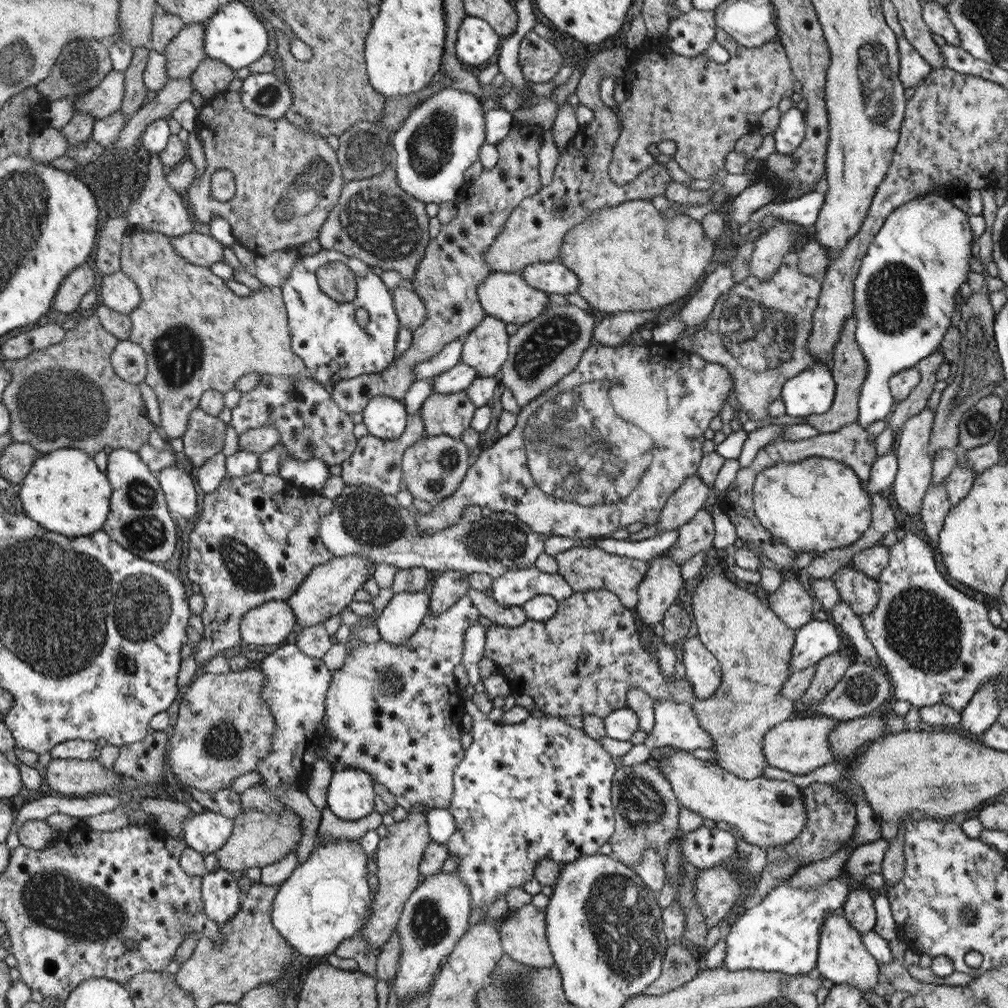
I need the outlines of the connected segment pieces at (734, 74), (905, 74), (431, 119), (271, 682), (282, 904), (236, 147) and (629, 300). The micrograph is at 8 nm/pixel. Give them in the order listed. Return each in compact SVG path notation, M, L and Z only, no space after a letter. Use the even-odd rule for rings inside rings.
M713 28L713 38L719 46L723 46L729 54L727 64L715 64L705 60L703 56L685 58L671 52L671 46L667 44L667 36L661 42L645 40L635 52L631 52L629 66L625 74L621 76L627 86L627 98L617 104L619 120L621 120L621 134L617 138L617 144L613 148L613 160L609 166L609 176L615 184L623 186L637 178L643 170L647 170L653 164L653 156L647 152L649 146L657 146L661 142L677 142L677 154L675 162L693 178L711 180L719 170L723 170L725 156L733 152L735 142L757 130L759 116L769 110L777 108L777 104L783 98L791 98L793 90L791 84L795 82L795 76L789 68L785 48L781 44L769 42L761 48L745 48L739 42L735 42L725 30Z
M903 36L897 40L899 48L899 80L903 88L919 86L931 72L931 66L915 52L915 48Z
M443 88L435 92L433 96L419 102L407 120L401 124L401 128L395 130L391 136L391 152L393 152L393 168L397 172L399 186L409 194L409 198L421 202L421 204L443 204L453 202L457 188L463 182L463 172L479 160L479 150L485 146L485 110L481 110L485 100L479 96L467 94L459 88Z
M285 644L277 648L261 662L259 668L267 676L263 698L273 710L277 732L273 736L273 752L269 752L269 756L255 768L255 772L263 776L257 784L277 788L295 782L295 786L301 786L301 780L305 780L311 764L317 760L315 752L321 746L321 736L315 736L313 730L323 718L323 704L329 690L329 670L321 658L305 656L297 644Z
M351 840L327 844L325 848L311 852L307 862L291 872L273 900L271 920L295 954L325 960L335 954L343 940L361 932L361 926L369 916L369 882L365 880L365 874L365 856L359 844Z
M223 90L203 102L193 132L197 132L207 160L205 174L187 188L189 208L195 220L199 220L199 224L211 224L213 220L227 220L235 242L243 244L257 256L269 256L281 250L297 250L299 246L319 236L323 224L329 218L329 212L337 208L337 200L345 184L337 152L331 148L331 144L327 144L325 138L301 132L287 118L271 122L269 118L255 116L241 104L241 94L229 90ZM217 170L229 170L235 178L235 196L227 202L217 202L215 198L211 198L209 180Z
M625 202L615 208L605 208L597 212L595 218L585 220L573 228L563 244L561 264L575 272L579 278L577 294L583 296L593 308L607 312L609 316L621 312L651 312L661 310L665 304L675 302L677 298L697 290L703 282L705 266L711 262L715 252L715 240L711 240L703 226L689 216L677 214L675 218L663 216L663 212L655 210L651 202Z

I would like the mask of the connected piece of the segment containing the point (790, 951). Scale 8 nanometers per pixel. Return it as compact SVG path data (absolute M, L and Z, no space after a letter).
M845 870L827 882L819 882L815 888L793 888L787 886L787 882L775 886L763 900L759 900L757 906L747 908L723 938L727 946L723 966L727 970L783 974L815 972L821 946L821 926L829 914L841 914L853 888L855 884Z

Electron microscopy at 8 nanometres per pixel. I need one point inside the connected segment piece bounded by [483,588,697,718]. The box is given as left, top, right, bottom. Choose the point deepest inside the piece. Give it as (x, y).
(584, 660)

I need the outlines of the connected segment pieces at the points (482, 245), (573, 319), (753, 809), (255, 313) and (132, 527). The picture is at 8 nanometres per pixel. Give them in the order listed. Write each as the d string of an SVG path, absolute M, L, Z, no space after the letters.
M517 126L497 144L499 162L491 170L483 170L477 180L469 182L467 188L453 202L457 216L449 224L441 224L439 234L431 240L429 248L425 248L423 260L417 264L417 272L413 278L413 292L423 300L427 310L427 320L413 332L413 342L409 350L395 358L391 368L381 374L357 376L351 380L341 380L331 388L331 394L337 406L353 416L365 412L369 400L377 396L389 396L395 400L403 400L413 378L413 366L417 362L429 360L437 356L447 344L453 340L467 336L485 320L485 308L479 300L479 286L489 278L495 270L485 260L485 252L489 252L491 244L503 232L509 216L517 210L525 200L531 198L539 190L539 170L537 170L537 150L539 150L539 134L543 134L539 126Z
M551 302L541 316L519 326L513 336L509 334L509 356L501 366L501 384L505 390L511 390L519 412L539 394L559 384L563 376L573 372L581 354L593 344L593 324L589 312L583 312L573 304L557 306Z
M665 750L653 758L665 778L673 786L677 800L705 820L723 820L741 832L741 840L759 848L781 848L797 840L807 826L805 798L797 786L783 780L753 778L743 780L717 764L707 760L695 760L691 752L685 750Z
M127 230L125 236L123 236L123 242L121 242L121 270L127 272L127 276L131 276L135 282L137 282L137 288L141 290L141 304L129 314L131 318L131 332L129 332L129 340L133 344L139 344L143 350L145 350L145 356L147 356L147 376L145 376L145 384L153 388L155 396L157 396L157 402L159 402L159 416L161 416L161 428L163 428L163 434L167 440L173 440L173 438L183 438L185 432L189 430L189 416L193 414L193 410L199 408L201 404L201 396L205 396L205 392L209 390L217 390L217 392L229 392L235 388L235 384L241 380L241 374L247 374L247 372L259 372L259 374L269 374L269 376L279 376L279 378L285 378L285 380L291 380L291 382L297 382L297 380L307 380L307 368L305 368L305 362L293 352L291 348L291 328L289 328L289 322L287 322L287 308L285 308L285 302L283 302L283 292L281 288L263 288L263 290L257 290L253 292L249 298L241 298L241 296L235 296L227 286L225 286L225 280L221 280L219 276L215 276L209 268L203 268L203 266L195 266L193 262L185 260L177 248L171 244L171 238L165 236L163 232L155 232L155 230Z
M123 448L113 450L107 456L107 474L109 482L113 484L113 504L111 512L107 514L109 518L105 520L103 532L107 532L113 542L141 560L149 560L155 564L169 560L177 542L175 526L163 502L165 492L159 490L153 472L149 472L149 466L145 466L145 460L141 460L139 454Z

